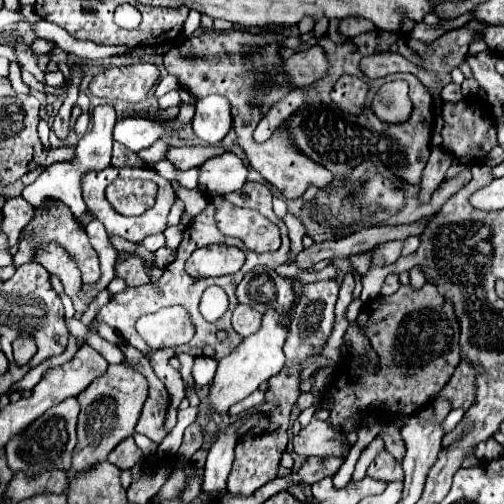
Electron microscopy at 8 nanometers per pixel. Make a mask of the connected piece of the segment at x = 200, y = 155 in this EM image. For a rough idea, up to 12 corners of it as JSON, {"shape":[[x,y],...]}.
{"shape":[[223,146],[171,148],[166,159],[179,170],[201,166],[215,154],[225,154]]}

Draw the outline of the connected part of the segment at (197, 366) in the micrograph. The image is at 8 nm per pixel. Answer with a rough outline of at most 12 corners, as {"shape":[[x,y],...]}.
{"shape":[[195,358],[193,378],[197,386],[213,380],[217,362],[213,358]]}

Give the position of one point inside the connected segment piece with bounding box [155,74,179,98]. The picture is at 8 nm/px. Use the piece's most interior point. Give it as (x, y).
(168, 83)

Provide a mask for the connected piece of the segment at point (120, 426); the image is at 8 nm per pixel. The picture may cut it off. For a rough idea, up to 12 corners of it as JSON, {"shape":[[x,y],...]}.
{"shape":[[109,366],[79,396],[77,472],[135,432],[147,380]]}

